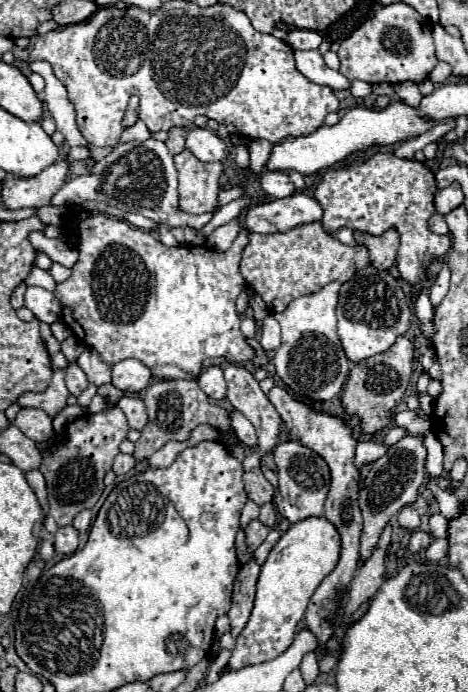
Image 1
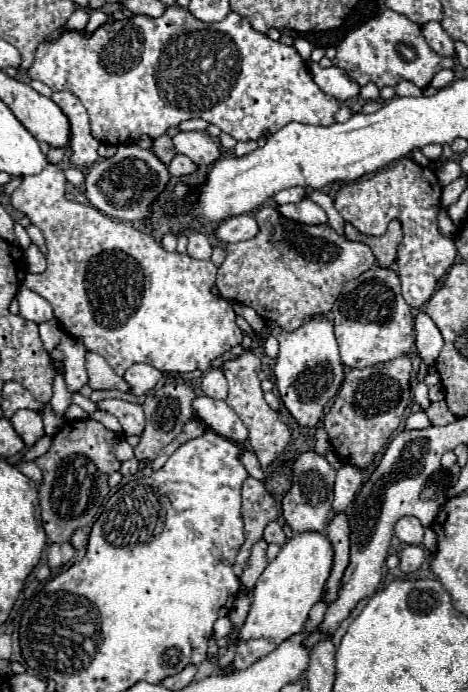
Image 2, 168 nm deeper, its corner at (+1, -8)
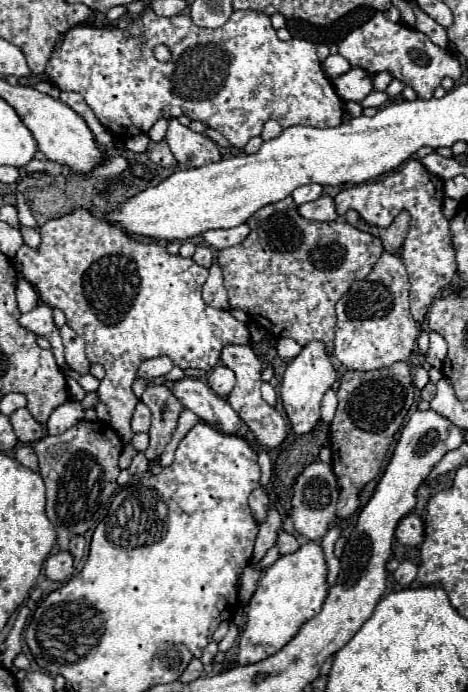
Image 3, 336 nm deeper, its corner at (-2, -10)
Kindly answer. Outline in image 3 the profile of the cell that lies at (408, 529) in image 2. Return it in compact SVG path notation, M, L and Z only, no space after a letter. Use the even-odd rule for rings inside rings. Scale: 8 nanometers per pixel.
M415 514L401 518L397 524L397 530L395 530L395 536L405 546L419 546L425 536L425 528L423 528L421 518Z

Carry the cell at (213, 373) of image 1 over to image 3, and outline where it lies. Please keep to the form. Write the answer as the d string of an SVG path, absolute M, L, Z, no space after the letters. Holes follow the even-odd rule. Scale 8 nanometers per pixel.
M217 364L217 366L211 370L207 382L209 382L209 386L211 386L219 396L227 396L227 394L233 390L233 386L235 386L235 372L229 370L225 364Z

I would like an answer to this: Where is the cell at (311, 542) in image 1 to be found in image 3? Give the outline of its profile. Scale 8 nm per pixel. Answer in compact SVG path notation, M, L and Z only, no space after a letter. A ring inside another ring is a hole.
M307 542L297 552L279 556L279 560L263 572L263 578L249 600L247 624L239 636L237 662L255 664L281 650L299 632L299 628L321 610L327 588L327 564L323 558L323 550L317 542Z

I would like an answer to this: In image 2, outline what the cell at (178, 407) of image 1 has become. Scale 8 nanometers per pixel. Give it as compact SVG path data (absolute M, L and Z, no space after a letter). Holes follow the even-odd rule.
M168 382L160 390L146 396L146 400L142 404L144 414L146 414L146 428L140 436L140 444L136 446L136 458L140 462L146 462L146 460L152 462L158 456L158 452L182 432L186 422L200 420L198 414L194 412L194 408L192 408L194 398L196 398L196 392L190 386L180 384L180 382Z

